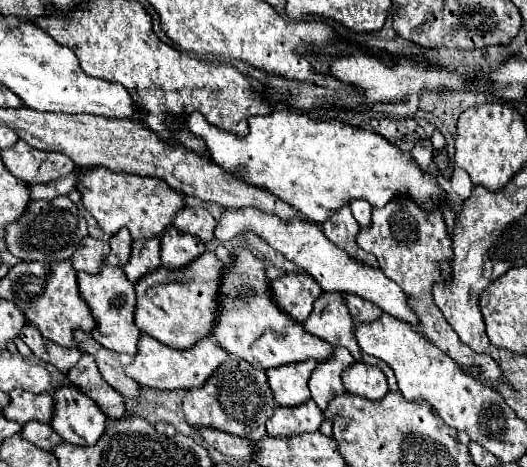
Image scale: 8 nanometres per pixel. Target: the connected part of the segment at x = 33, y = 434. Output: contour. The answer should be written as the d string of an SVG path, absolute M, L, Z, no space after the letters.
M27 421L21 427L21 437L27 439L29 443L41 447L41 449L53 449L57 443L63 443L63 439L47 425L41 421Z

